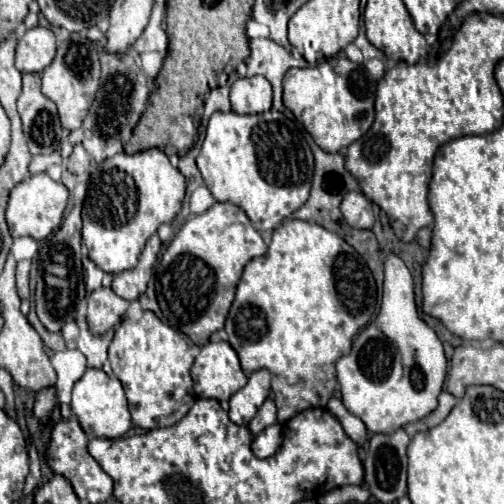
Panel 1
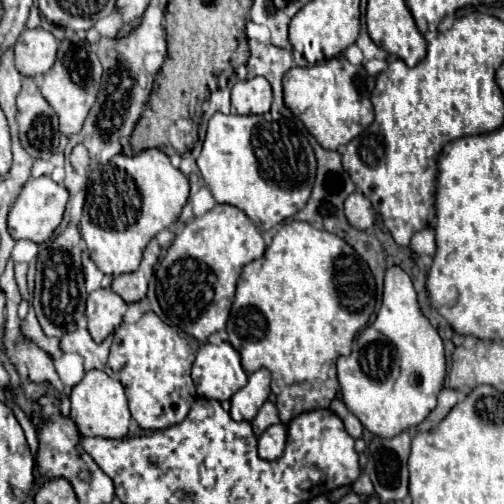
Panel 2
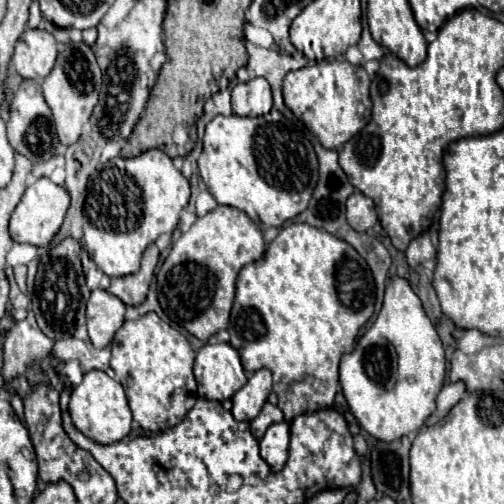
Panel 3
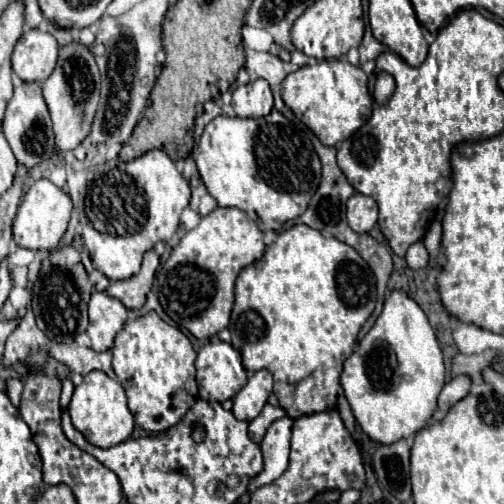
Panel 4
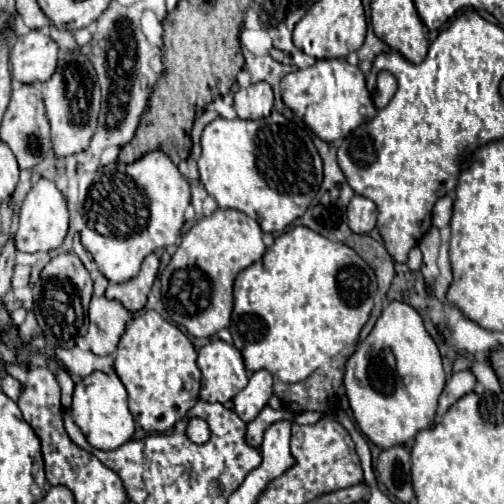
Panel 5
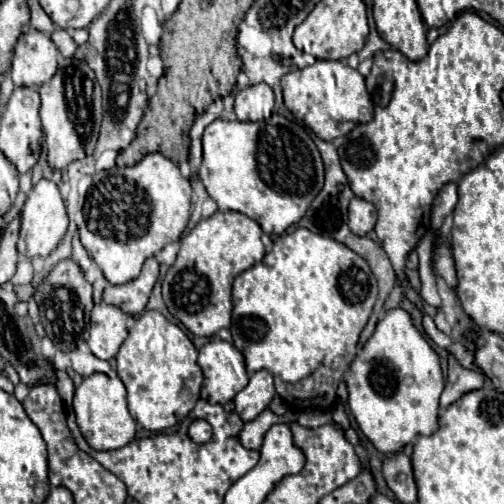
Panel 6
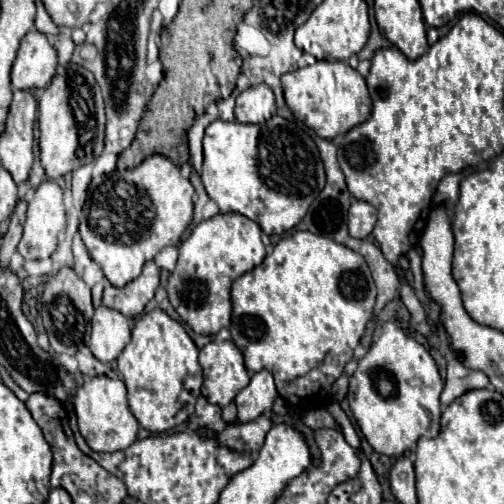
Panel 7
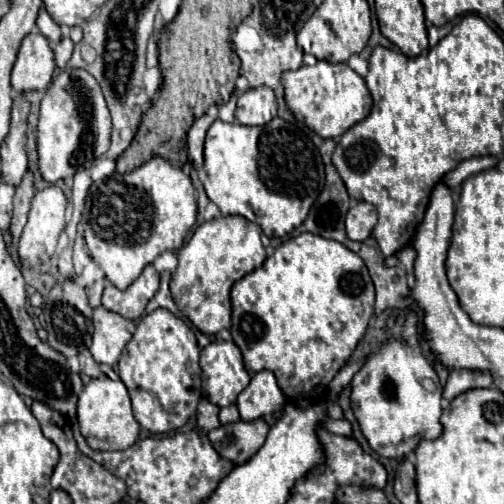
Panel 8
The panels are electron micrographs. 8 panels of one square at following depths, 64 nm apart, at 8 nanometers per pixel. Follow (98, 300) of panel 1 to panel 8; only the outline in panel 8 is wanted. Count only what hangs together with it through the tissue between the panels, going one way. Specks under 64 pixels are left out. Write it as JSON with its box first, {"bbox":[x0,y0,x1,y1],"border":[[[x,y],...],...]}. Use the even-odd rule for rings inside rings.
{"bbox":[90,306,132,366],"border":[[[98,306],[94,310],[92,322],[94,322],[94,334],[92,334],[90,352],[94,360],[98,364],[116,366],[124,346],[132,338],[128,330],[128,320],[116,312],[106,310],[104,306]]]}

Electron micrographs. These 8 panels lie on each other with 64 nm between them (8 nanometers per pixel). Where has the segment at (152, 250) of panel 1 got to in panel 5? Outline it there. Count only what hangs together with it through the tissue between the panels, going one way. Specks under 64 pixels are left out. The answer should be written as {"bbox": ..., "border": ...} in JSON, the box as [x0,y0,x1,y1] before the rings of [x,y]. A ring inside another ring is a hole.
{"bbox":[106,254,158,312],"border":[[[148,254],[142,262],[140,274],[122,284],[108,284],[106,296],[110,300],[120,300],[124,308],[128,308],[130,312],[138,312],[146,304],[146,296],[156,280],[156,272],[158,272],[158,256]]]}

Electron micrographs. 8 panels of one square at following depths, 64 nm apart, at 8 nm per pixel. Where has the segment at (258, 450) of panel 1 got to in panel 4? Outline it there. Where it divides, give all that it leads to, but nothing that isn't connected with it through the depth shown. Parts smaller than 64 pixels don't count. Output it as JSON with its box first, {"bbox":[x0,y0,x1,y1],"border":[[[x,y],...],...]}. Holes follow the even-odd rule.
{"bbox":[248,416,294,492],"border":[[[286,416],[276,420],[266,430],[266,436],[264,436],[264,440],[260,444],[262,454],[264,454],[264,470],[260,472],[260,476],[256,476],[250,482],[248,492],[252,492],[258,486],[264,486],[264,484],[276,480],[288,468],[293,423],[294,420]]]}

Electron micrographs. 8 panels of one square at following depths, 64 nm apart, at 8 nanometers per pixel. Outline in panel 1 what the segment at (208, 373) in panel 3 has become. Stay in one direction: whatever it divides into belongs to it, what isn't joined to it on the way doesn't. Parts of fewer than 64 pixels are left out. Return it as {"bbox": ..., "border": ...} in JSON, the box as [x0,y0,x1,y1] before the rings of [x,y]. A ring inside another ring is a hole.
{"bbox":[190,342,246,402],"border":[[[208,342],[200,348],[190,370],[194,392],[200,398],[214,398],[226,402],[246,382],[238,356],[228,342]]]}

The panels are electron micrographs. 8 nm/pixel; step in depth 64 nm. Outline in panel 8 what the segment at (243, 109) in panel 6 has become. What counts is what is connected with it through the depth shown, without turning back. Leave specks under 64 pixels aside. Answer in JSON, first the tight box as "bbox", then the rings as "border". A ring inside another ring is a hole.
{"bbox":[236,88,276,126],"border":[[[250,88],[238,98],[236,118],[246,126],[262,126],[276,116],[276,98],[272,88]]]}

